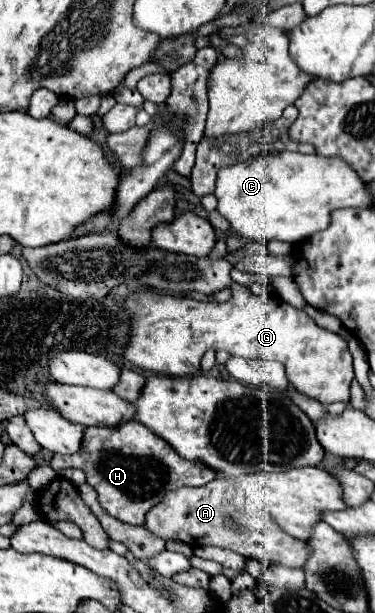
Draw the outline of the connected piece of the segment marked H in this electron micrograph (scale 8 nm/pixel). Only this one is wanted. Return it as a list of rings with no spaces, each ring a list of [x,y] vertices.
[[[133,420],[131,422],[121,422],[121,426],[117,426],[117,428],[105,428],[105,426],[89,426],[89,428],[85,428],[81,450],[77,454],[69,454],[69,456],[53,454],[51,468],[55,472],[59,472],[59,474],[63,470],[67,470],[67,468],[79,468],[79,470],[83,470],[85,476],[87,476],[87,484],[93,486],[95,492],[99,494],[101,506],[111,516],[119,518],[121,522],[139,524],[139,526],[143,524],[145,514],[155,504],[159,504],[161,498],[165,498],[167,492],[183,488],[183,486],[201,486],[201,484],[207,484],[207,482],[217,478],[217,474],[213,474],[211,468],[207,468],[201,462],[191,462],[191,460],[185,460],[185,458],[177,456],[177,452],[165,440],[161,440],[149,428],[145,428],[145,426],[141,426],[139,422],[133,422]]]

